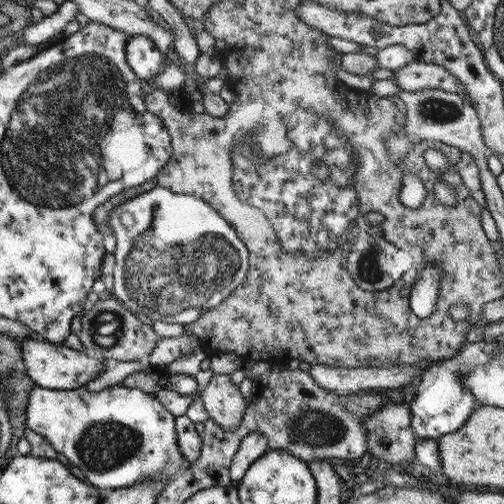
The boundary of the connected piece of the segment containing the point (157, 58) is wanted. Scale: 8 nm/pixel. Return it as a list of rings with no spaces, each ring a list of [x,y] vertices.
[[[133,35],[127,43],[127,60],[136,76],[146,83],[164,70],[166,55],[152,38]]]

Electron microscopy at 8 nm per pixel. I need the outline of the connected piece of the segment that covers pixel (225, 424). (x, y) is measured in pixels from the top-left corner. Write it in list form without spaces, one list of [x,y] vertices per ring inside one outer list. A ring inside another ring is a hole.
[[[214,374],[200,396],[210,419],[222,429],[236,429],[243,422],[247,399],[228,374]]]

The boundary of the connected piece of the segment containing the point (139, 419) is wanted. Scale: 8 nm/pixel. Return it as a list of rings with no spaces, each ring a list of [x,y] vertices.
[[[115,385],[99,392],[90,392],[86,386],[74,390],[34,387],[28,396],[25,420],[28,428],[41,434],[56,453],[66,456],[71,464],[80,468],[86,480],[99,489],[128,488],[152,478],[169,481],[172,474],[176,474],[186,462],[179,448],[175,416],[156,399],[155,393],[139,388]]]

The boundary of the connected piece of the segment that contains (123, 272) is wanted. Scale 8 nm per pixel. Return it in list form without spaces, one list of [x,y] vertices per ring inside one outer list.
[[[162,188],[140,192],[136,198],[116,206],[107,225],[116,238],[112,296],[126,304],[132,312],[154,322],[181,325],[196,323],[205,311],[223,303],[248,274],[248,249],[244,242],[200,197]]]

